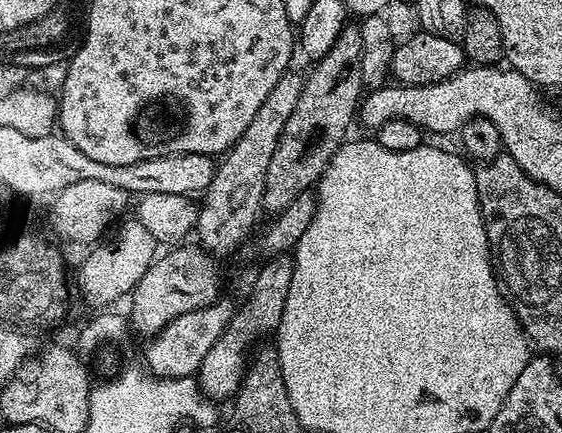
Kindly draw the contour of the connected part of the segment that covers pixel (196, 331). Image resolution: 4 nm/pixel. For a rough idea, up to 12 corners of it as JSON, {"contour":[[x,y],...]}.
{"contour":[[233,306],[177,316],[148,341],[159,378],[198,375]]}

